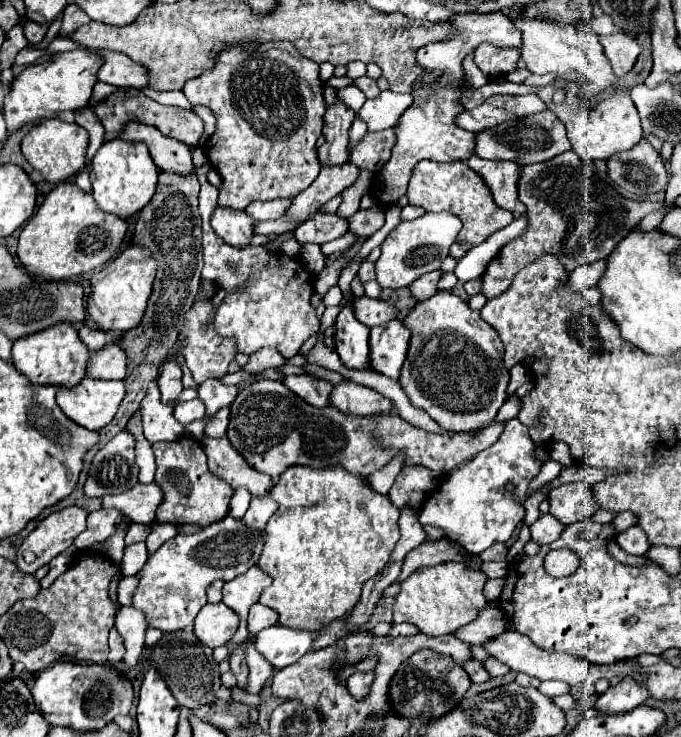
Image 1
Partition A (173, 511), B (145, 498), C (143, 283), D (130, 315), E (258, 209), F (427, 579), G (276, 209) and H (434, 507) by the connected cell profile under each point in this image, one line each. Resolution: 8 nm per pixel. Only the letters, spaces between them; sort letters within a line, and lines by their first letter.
A
B
C D
E G
F
H

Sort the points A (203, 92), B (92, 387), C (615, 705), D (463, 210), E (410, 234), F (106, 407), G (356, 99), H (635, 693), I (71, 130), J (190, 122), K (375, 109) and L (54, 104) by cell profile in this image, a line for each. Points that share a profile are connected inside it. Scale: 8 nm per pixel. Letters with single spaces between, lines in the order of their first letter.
A
B F
C H
D
E
G
I
J
K
L

